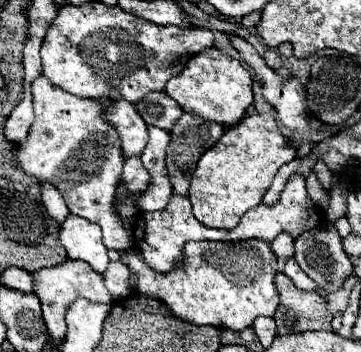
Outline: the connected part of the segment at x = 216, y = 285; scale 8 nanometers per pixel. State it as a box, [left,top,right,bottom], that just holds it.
[127,239,279,331]

